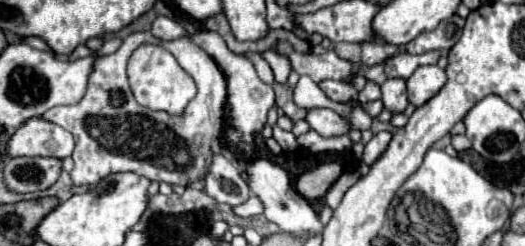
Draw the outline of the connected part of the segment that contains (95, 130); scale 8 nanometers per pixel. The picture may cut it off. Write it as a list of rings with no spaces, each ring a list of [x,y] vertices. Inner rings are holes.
[[[150,31],[128,35],[116,53],[98,59],[88,83],[88,91],[80,103],[68,107],[54,107],[42,117],[68,129],[74,135],[76,147],[72,153],[74,169],[70,179],[74,185],[96,185],[104,175],[116,171],[132,171],[150,181],[188,183],[204,179],[212,153],[218,151],[224,139],[224,107],[226,105],[226,77],[216,61],[204,53],[188,37],[174,41],[160,41]],[[140,43],[156,43],[168,49],[174,59],[186,69],[198,85],[198,95],[186,107],[184,115],[168,115],[146,109],[136,103],[126,83],[126,61],[140,47]]]

